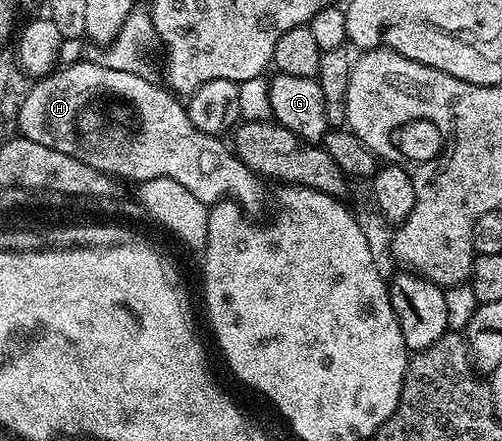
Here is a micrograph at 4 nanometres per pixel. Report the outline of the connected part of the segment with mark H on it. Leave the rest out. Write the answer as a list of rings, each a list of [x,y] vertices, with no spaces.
[[[90,60],[83,64],[70,64],[67,68],[59,67],[49,76],[31,83],[18,111],[17,131],[32,142],[40,142],[40,146],[60,150],[60,154],[72,154],[72,158],[80,158],[80,162],[119,181],[141,182],[167,176],[172,178],[172,182],[180,182],[184,190],[196,194],[196,198],[207,206],[227,196],[234,197],[244,206],[256,203],[259,177],[234,155],[231,145],[227,141],[225,144],[225,139],[196,130],[186,113],[186,104],[178,101],[181,99],[165,87],[162,89],[144,77],[137,72],[112,70],[103,62],[93,64]]]

